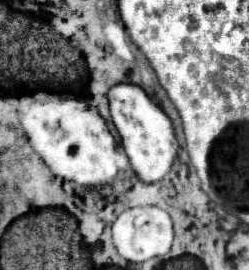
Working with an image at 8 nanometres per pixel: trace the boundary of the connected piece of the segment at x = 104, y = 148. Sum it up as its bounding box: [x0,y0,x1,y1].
[22,91,118,189]

